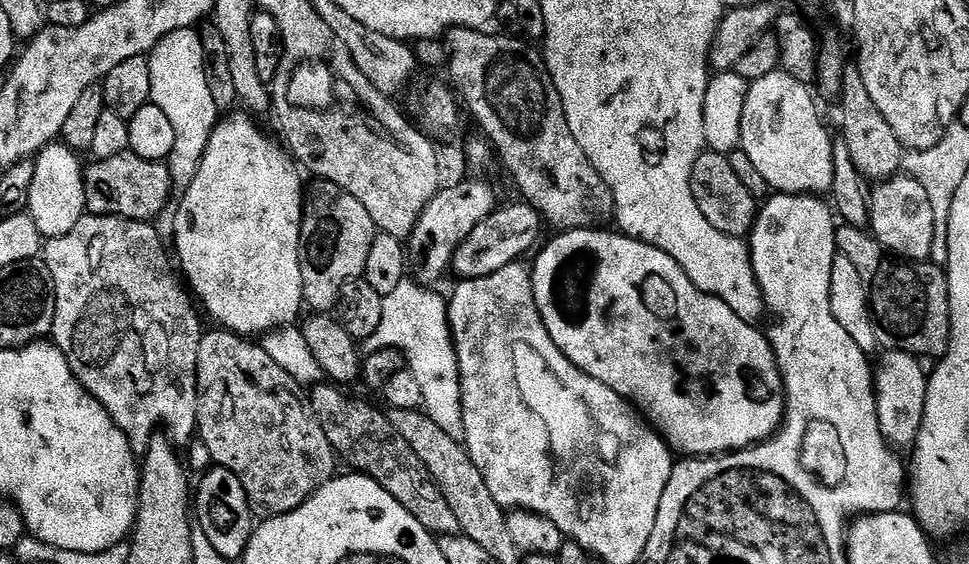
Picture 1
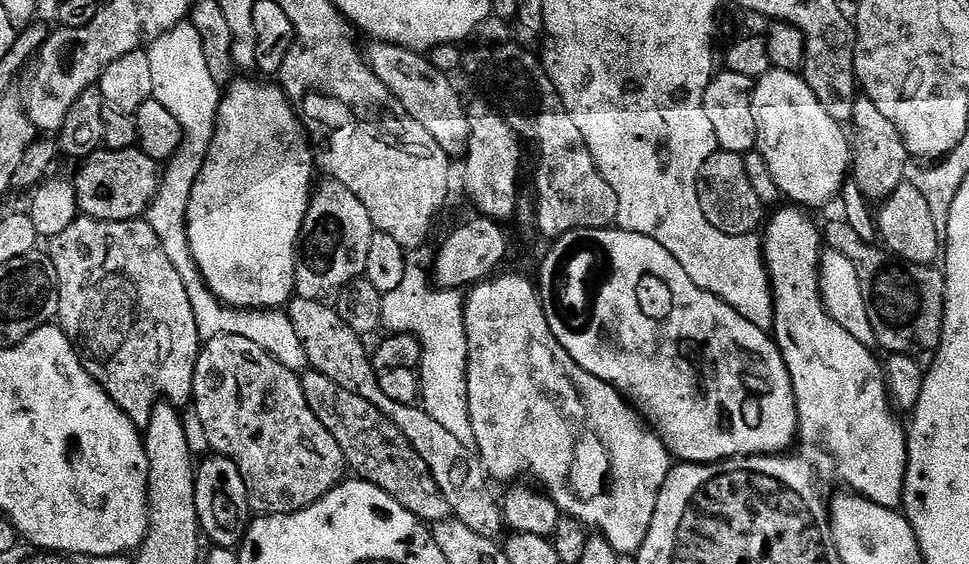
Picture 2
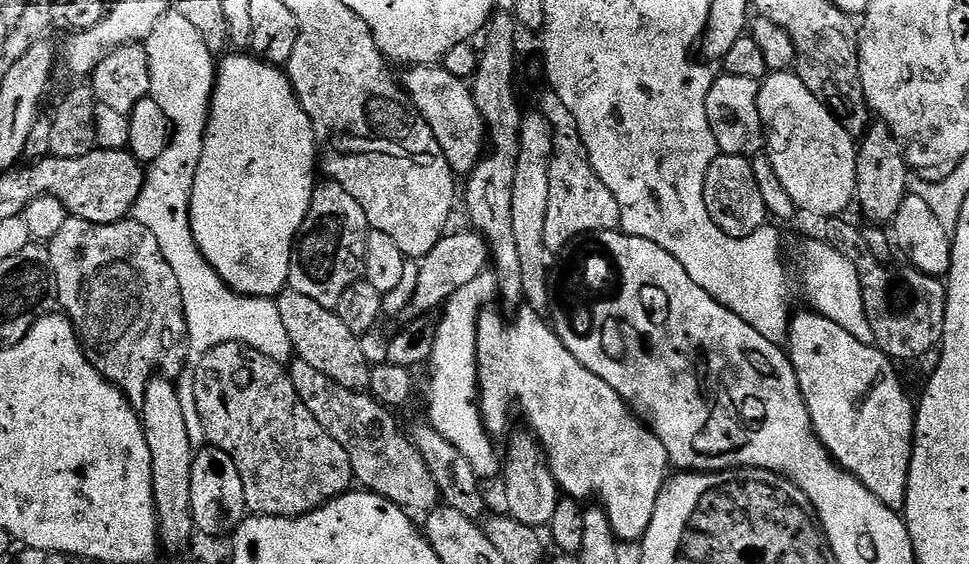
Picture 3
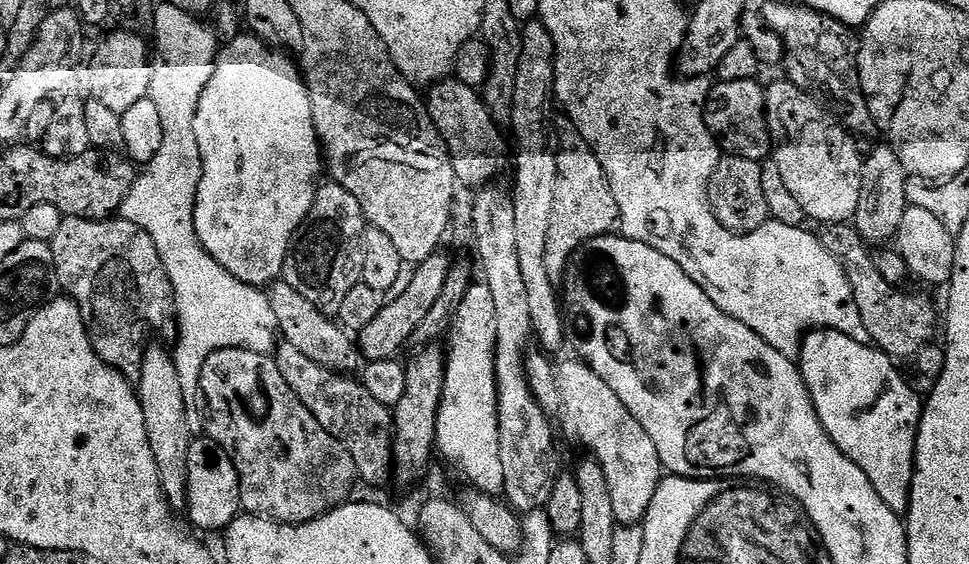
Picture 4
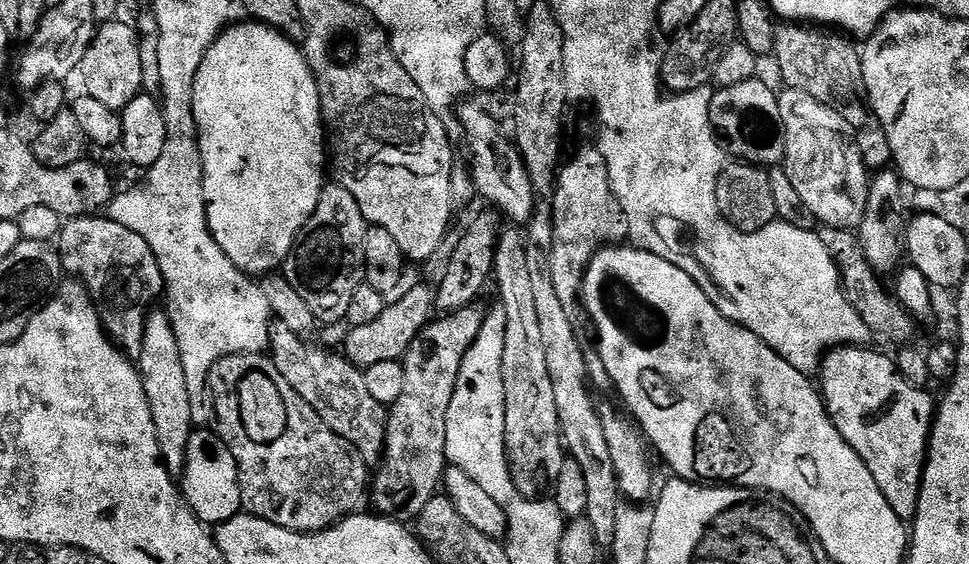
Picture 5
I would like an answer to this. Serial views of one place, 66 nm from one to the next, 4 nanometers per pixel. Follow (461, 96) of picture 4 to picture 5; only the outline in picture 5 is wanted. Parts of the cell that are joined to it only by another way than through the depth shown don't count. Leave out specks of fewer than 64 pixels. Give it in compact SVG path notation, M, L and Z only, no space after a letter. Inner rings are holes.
M472 98L465 99L455 109L454 116L457 121L460 119L460 128L464 131L464 144L468 147L468 160L472 163L470 175L475 195L497 204L492 206L501 213L504 211L513 220L509 220L513 225L527 225L536 213L538 189L530 182L522 154L516 149L509 133L507 136L500 129L499 122L482 105L475 104Z

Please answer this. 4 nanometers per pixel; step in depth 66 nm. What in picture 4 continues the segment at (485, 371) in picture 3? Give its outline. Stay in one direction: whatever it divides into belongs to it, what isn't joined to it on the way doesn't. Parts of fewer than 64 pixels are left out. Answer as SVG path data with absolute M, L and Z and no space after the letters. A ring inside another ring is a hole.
M547 355L534 356L527 361L528 381L537 400L549 409L556 408L563 439L565 436L585 444L602 466L606 480L610 482L617 525L639 525L662 479L662 465L658 450L654 450L654 442L650 442L650 434L642 430L642 422L622 406L622 398L618 398L618 394L614 394L614 390L610 390L610 386L606 386L606 382L602 382L587 364L579 359L564 360L552 369Z

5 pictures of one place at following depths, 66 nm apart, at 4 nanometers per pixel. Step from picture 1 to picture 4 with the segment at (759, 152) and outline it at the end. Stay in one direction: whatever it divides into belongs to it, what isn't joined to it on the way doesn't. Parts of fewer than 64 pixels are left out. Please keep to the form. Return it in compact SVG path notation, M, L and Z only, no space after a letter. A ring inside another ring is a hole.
M787 78L777 84L767 85L764 93L764 109L768 112L768 131L772 133L770 158L778 166L790 194L802 205L805 217L821 224L846 224L855 217L858 198L862 198L862 151L849 132L821 101L811 97Z

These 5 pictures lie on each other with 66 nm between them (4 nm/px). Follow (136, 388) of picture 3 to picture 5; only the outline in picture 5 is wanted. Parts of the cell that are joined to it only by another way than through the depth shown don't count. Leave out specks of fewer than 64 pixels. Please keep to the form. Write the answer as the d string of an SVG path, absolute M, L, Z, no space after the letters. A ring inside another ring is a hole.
M107 215L77 216L69 219L61 227L58 237L58 251L60 262L69 277L78 278L79 283L87 287L88 293L100 307L100 320L104 324L105 333L129 357L139 357L142 350L144 327L148 321L148 314L156 299L165 295L164 275L158 266L158 258L150 246L146 246L146 238L142 234L134 234L134 230L126 230L126 226L118 226L118 222L109 220Z

